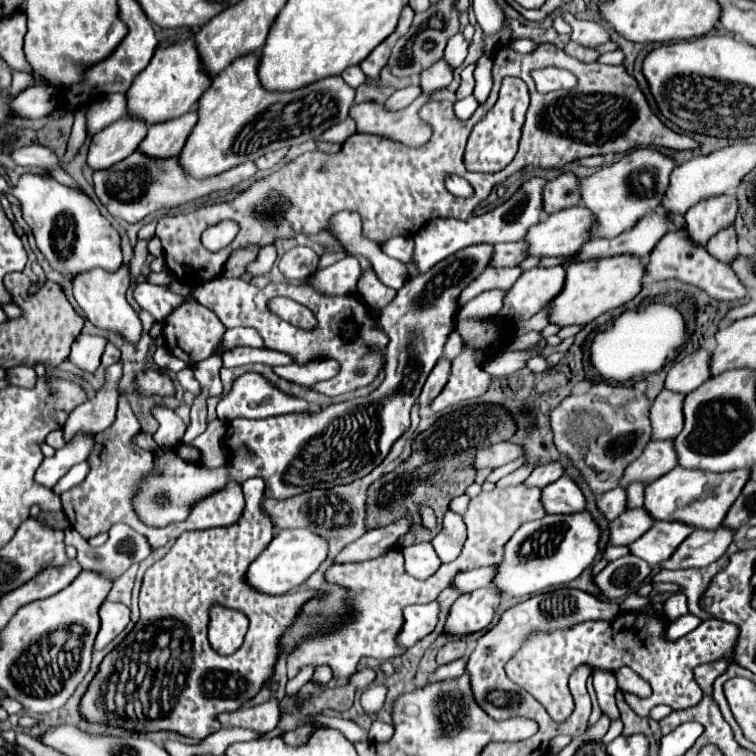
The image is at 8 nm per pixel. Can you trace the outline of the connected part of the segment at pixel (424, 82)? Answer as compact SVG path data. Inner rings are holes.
M439 60L431 68L425 68L421 72L419 86L421 86L423 94L433 94L435 90L441 90L441 88L449 86L451 80L453 80L453 70L443 60Z

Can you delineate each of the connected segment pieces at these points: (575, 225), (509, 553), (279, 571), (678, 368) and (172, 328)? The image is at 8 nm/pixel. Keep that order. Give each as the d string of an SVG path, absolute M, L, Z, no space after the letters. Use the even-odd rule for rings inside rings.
M573 206L549 216L543 216L535 226L531 226L523 238L527 244L525 256L569 256L585 240L589 240L589 210Z
M587 512L577 514L553 514L523 524L515 536L505 544L503 560L497 564L491 586L503 596L523 598L564 587L575 580L597 556L599 526Z
M307 528L279 530L275 532L269 546L251 562L245 574L245 582L257 592L265 592L271 596L287 594L291 590L297 590L317 570L325 556L327 556L325 540L321 536L313 536L313 532L309 532Z
M699 348L675 362L675 366L667 372L665 388L677 394L689 394L699 388L709 378L709 356L711 354L707 350Z
M177 308L165 322L163 336L167 342L177 342L187 356L185 362L197 364L205 360L221 342L225 326L211 310L205 308Z

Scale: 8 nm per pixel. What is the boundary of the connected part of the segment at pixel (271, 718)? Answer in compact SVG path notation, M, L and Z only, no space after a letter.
M273 696L269 702L261 706L253 706L251 710L219 714L217 720L225 728L247 728L265 734L271 732L279 720L279 700Z

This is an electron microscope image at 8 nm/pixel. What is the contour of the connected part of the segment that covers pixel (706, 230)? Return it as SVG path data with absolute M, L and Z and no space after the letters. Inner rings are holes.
M715 196L713 200L703 200L695 204L685 214L687 236L693 244L705 246L711 236L727 228L737 214L737 200L733 196Z

